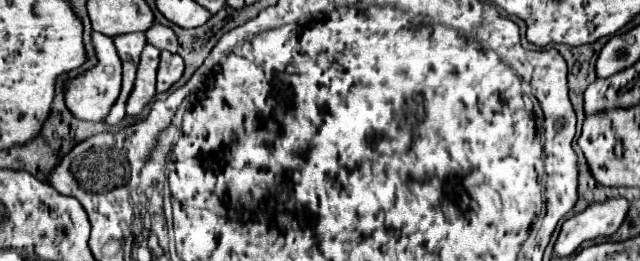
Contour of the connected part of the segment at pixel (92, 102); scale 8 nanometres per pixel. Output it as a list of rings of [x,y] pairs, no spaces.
[[[92,32],[92,44],[96,50],[96,64],[78,74],[76,78],[66,82],[66,90],[64,90],[64,102],[66,108],[78,118],[78,120],[90,120],[90,122],[102,122],[106,118],[106,114],[110,112],[112,104],[116,102],[118,94],[120,94],[120,82],[122,82],[122,66],[120,66],[120,58],[116,54],[116,48],[112,44],[112,38],[100,34],[100,32]]]

